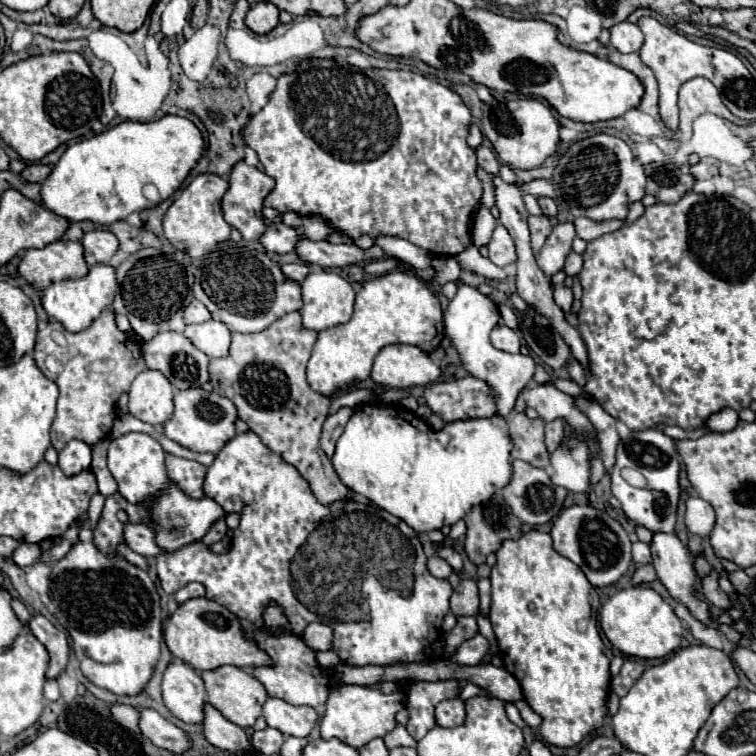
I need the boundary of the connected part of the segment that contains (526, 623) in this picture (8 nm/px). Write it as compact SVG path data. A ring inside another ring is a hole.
M530 530L526 534L522 534L518 540L506 540L502 544L502 548L496 552L496 566L492 568L492 574L490 574L490 582L492 582L492 608L490 608L490 622L492 622L492 628L494 628L494 634L496 634L496 640L498 640L498 650L500 650L500 656L502 656L502 662L504 662L504 668L520 682L522 686L522 694L524 694L524 700L528 702L528 706L542 716L542 724L538 726L538 734L540 734L540 740L548 746L558 746L558 748L572 748L576 744L580 744L588 734L592 734L594 730L598 730L606 716L608 716L608 708L606 708L606 698L608 698L608 688L610 688L610 660L612 660L612 650L602 642L600 638L600 632L596 628L596 620L592 616L592 592L594 592L594 586L586 580L584 572L570 560L566 560L564 556L560 556L558 552L554 552L552 548L552 538L550 534L546 532L540 532L540 530ZM580 620L588 620L588 628L586 630L578 630L578 622Z

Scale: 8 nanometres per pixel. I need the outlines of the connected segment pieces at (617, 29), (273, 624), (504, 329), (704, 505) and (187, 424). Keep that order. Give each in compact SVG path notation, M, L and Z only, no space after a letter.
M630 22L616 24L614 28L610 28L610 34L612 34L610 44L622 54L638 52L640 46L642 46L642 40L644 40L642 30L636 24L630 24Z
M272 604L270 608L266 608L264 620L266 620L268 628L286 628L286 626L288 626L288 622L286 622L282 610L280 610L278 606L274 606L274 604Z
M498 324L498 326L494 326L494 330L492 330L492 334L490 334L490 342L492 342L492 346L494 348L498 348L498 350L504 350L504 352L520 352L520 340L518 340L518 336L516 336L516 332L514 330L510 330L506 324Z
M688 498L686 502L686 526L692 534L708 536L714 528L716 514L712 506L702 498Z
M188 388L182 392L176 392L174 396L174 414L164 424L164 434L178 442L180 446L192 450L192 452L212 452L218 454L222 446L236 436L236 406L232 400L216 394L216 392L204 392L202 388Z

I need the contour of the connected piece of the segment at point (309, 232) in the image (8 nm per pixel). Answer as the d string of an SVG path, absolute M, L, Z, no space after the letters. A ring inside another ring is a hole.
M304 216L304 218L298 218L296 222L302 232L310 238L310 240L326 240L334 230L330 228L330 224L320 218L320 216Z

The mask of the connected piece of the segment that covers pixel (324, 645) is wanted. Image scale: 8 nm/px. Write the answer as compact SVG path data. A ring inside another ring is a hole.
M314 622L314 624L308 624L306 630L304 630L304 642L312 648L312 650L330 650L332 648L332 628L326 626L326 624L320 624L320 622Z

